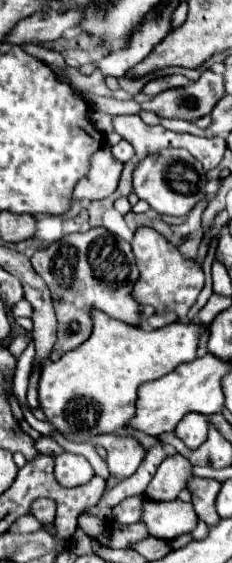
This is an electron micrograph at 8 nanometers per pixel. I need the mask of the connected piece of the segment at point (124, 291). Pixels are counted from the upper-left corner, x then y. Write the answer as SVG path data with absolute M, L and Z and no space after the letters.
M90 228L88 232L68 234L62 240L50 244L44 250L34 252L30 258L34 270L44 278L52 292L52 302L58 318L58 340L50 354L50 360L56 362L62 354L78 348L92 332L92 320L88 308L98 308L108 316L138 324L140 306L130 298L132 284L138 278L138 268L134 262L132 248L126 240L114 236L106 228Z

